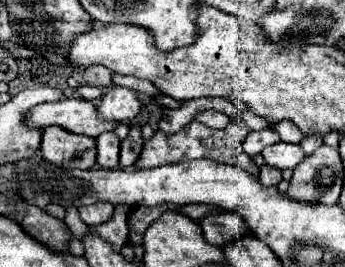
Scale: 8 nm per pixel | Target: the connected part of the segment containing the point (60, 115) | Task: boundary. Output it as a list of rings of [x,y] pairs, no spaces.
[[[61,98],[57,102],[47,102],[31,108],[25,116],[29,128],[49,128],[59,126],[73,134],[83,134],[97,138],[105,130],[111,132],[117,124],[99,120],[97,106],[91,100],[83,98]]]

